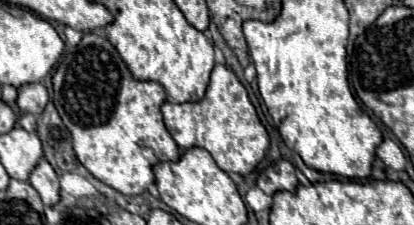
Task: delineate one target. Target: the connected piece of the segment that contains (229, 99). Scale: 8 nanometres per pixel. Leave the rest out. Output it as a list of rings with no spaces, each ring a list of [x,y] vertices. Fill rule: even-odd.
[[[214,66],[206,96],[200,102],[164,102],[162,116],[166,130],[182,150],[194,146],[208,150],[216,164],[228,174],[236,172],[240,176],[246,176],[254,172],[254,168],[264,158],[266,148],[270,146],[268,132],[262,126],[246,88],[238,82],[238,78],[228,66]]]

